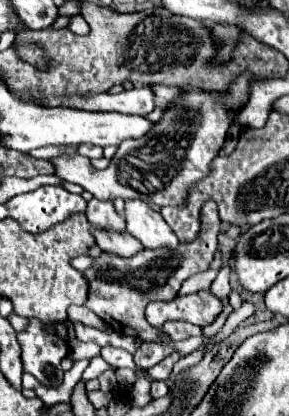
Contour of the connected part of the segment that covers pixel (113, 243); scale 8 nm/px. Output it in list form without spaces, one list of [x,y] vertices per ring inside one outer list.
[[[91,230],[91,232],[95,234],[97,246],[103,252],[111,252],[111,254],[117,254],[121,258],[131,258],[133,254],[145,250],[143,244],[127,232],[123,232],[123,234],[113,234],[113,232],[105,232],[105,230]]]

